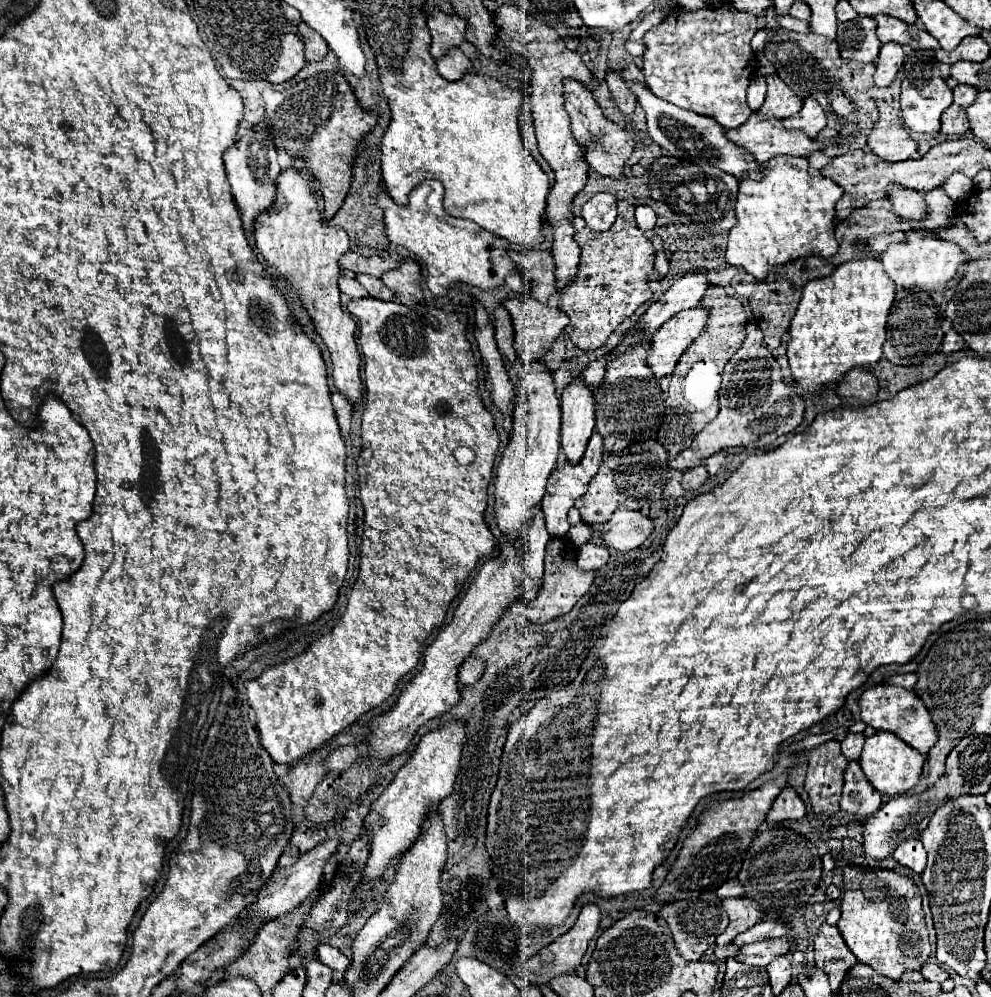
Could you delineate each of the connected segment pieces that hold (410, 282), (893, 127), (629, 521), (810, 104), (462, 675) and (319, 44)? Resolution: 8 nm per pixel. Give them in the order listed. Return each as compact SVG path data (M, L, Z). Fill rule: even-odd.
M412 258L400 260L398 268L382 274L382 282L396 294L396 298L414 308L422 304L422 288L420 288L420 264Z
M878 102L880 118L872 124L866 142L868 148L884 160L908 160L918 150L916 142L910 138L908 130L900 124L896 110L884 102Z
M618 508L612 518L602 524L602 544L614 550L634 550L644 544L648 534L654 530L654 522L632 510Z
M806 98L804 106L798 114L782 120L786 130L802 130L808 138L816 138L816 134L826 126L826 114L814 98Z
M468 656L458 670L458 682L460 684L474 684L482 676L482 672L484 672L484 662L476 656Z
M300 22L298 32L300 32L300 36L302 36L304 44L306 44L306 60L308 62L324 60L326 54L328 54L328 44L310 26L306 26L304 22Z

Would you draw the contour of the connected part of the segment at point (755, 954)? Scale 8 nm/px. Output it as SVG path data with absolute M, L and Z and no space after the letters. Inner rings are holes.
M774 938L774 940L764 940L764 942L754 942L746 944L738 950L738 956L734 956L738 962L750 964L750 966L762 966L770 964L776 956L786 954L790 950L790 940L788 938Z

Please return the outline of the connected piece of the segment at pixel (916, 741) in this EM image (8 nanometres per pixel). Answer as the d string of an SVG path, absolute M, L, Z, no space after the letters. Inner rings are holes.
M876 684L860 696L858 706L860 706L860 718L868 726L872 726L874 730L894 732L900 740L904 740L906 744L910 744L914 750L918 750L924 756L938 742L938 734L928 710L924 702L912 690L904 690L900 686L890 686L890 684Z

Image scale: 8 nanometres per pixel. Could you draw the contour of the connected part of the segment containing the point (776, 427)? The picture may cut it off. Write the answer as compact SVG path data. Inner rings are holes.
M754 322L746 326L744 344L728 360L722 372L722 386L718 396L720 396L718 416L706 424L706 428L696 436L696 440L688 450L680 452L672 460L672 466L676 470L686 470L690 466L696 466L714 452L732 446L748 446L748 448L772 446L774 442L790 434L804 418L802 388L794 380L784 382L780 364L762 346L762 332Z

